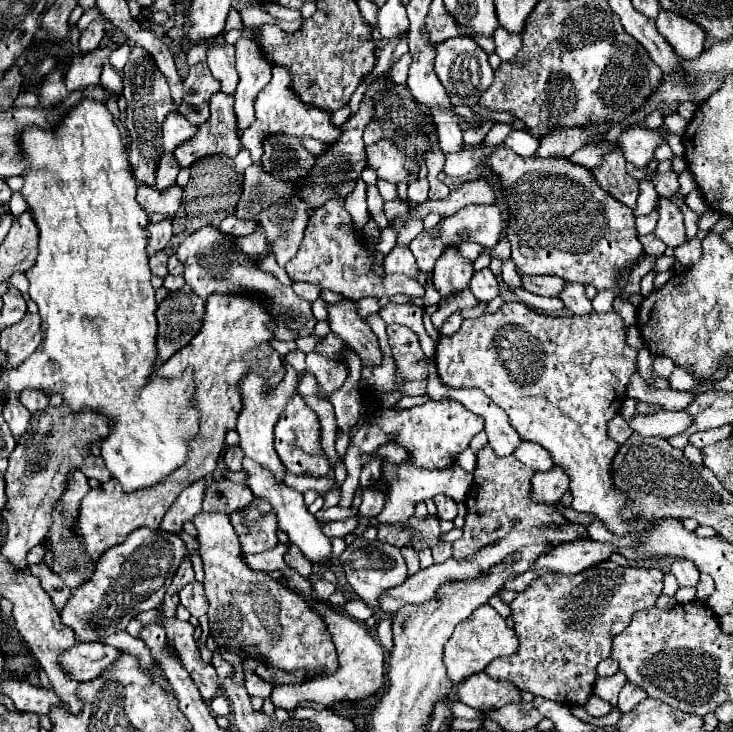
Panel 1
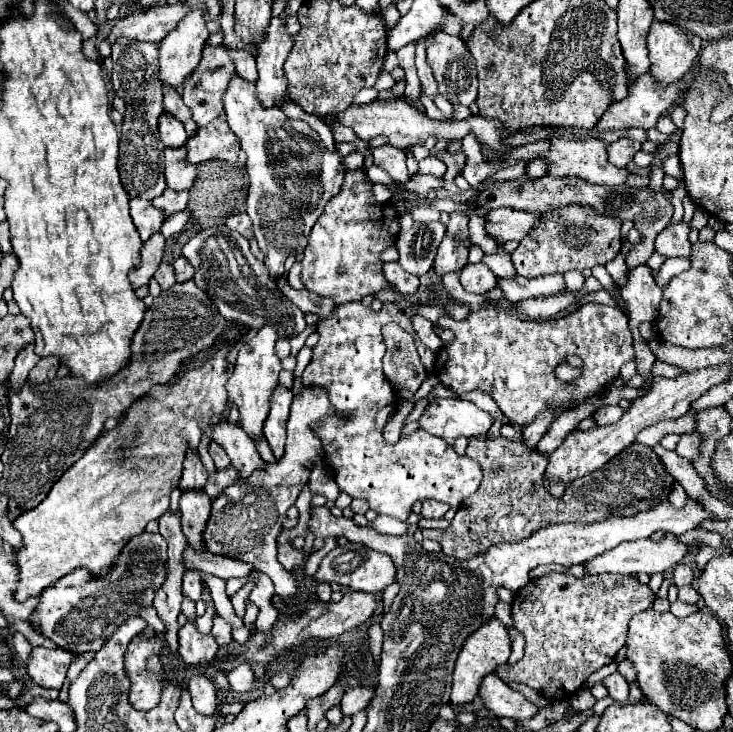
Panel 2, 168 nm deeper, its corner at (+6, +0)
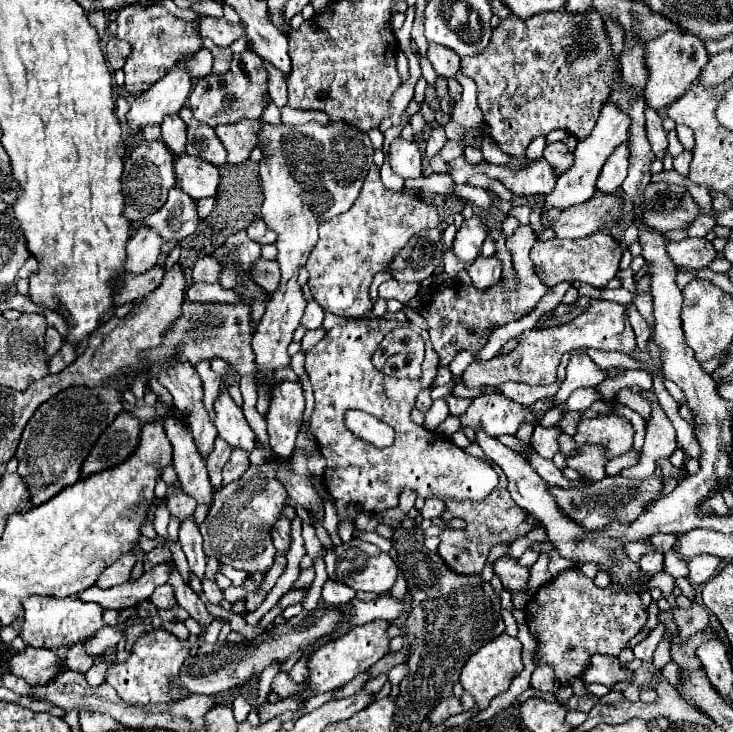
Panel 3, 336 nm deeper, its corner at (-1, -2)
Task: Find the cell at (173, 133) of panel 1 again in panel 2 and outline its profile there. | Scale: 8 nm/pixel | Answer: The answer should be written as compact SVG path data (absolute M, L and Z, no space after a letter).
M164 112L160 116L160 120L158 120L158 132L160 132L162 144L170 146L170 148L180 148L188 140L188 134L186 134L184 126L174 116L170 116L168 112Z

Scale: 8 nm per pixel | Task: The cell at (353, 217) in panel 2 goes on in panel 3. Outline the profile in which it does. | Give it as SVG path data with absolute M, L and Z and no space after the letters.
M373 164L353 206L337 218L325 222L325 226L319 230L319 242L307 260L309 288L315 302L323 310L345 318L361 318L369 314L373 308L369 296L373 276L393 262L397 252L415 232L437 226L439 214L431 200L385 188L379 178L379 166Z

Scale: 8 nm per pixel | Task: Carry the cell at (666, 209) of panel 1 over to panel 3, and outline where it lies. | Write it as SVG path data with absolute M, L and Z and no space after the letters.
M685 238L681 242L669 242L667 254L679 268L705 268L715 256L715 248L703 238Z

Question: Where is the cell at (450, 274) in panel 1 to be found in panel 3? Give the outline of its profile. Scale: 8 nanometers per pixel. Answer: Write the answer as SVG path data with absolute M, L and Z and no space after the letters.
M473 216L473 218L465 220L453 240L453 246L451 246L457 260L471 264L479 256L485 234L487 234L487 226L485 226L483 218Z

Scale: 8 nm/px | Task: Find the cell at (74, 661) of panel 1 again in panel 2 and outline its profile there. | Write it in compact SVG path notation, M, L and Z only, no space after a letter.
M32 648L30 658L26 662L28 676L42 688L62 688L72 656L72 652L66 652L62 648Z

